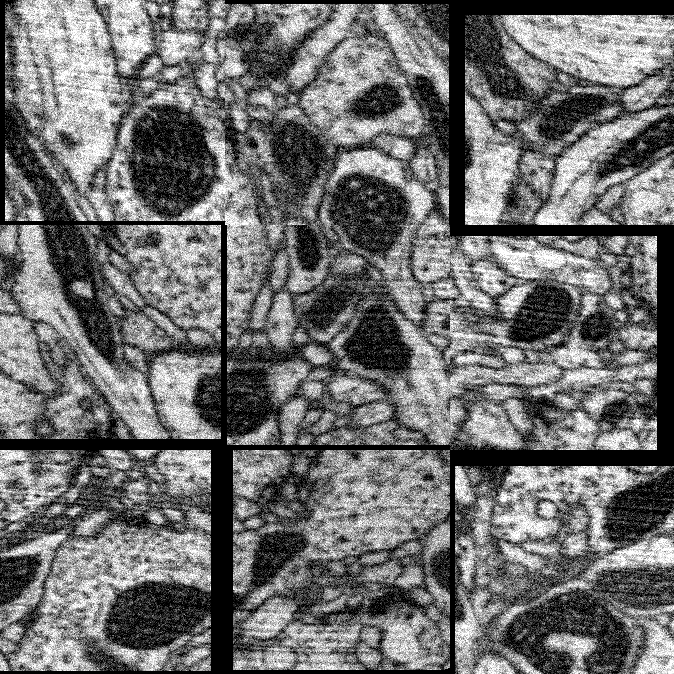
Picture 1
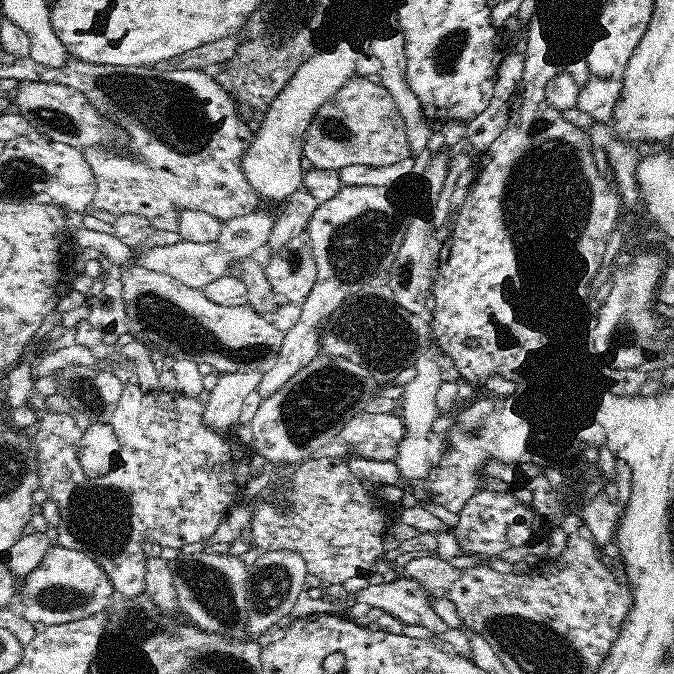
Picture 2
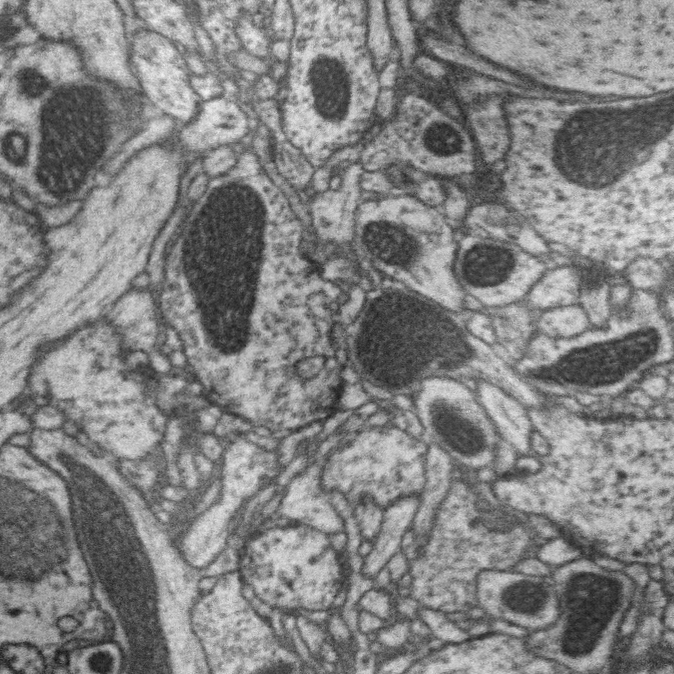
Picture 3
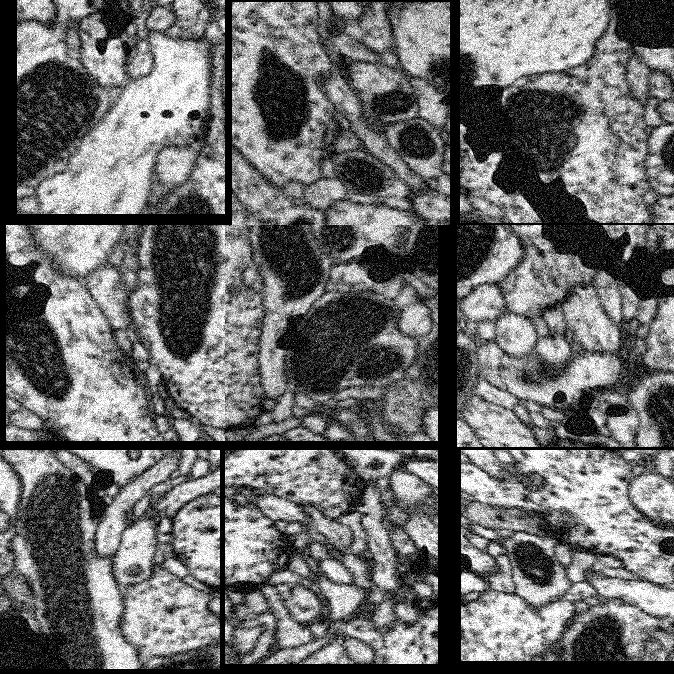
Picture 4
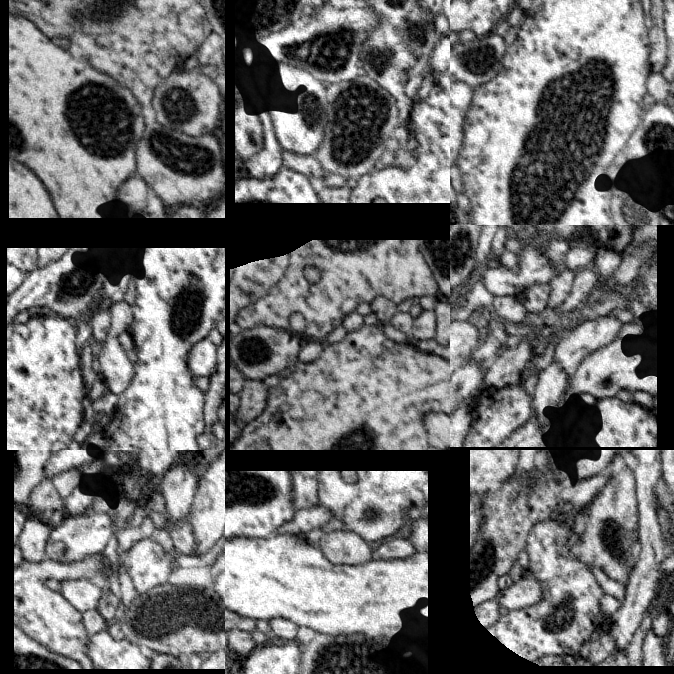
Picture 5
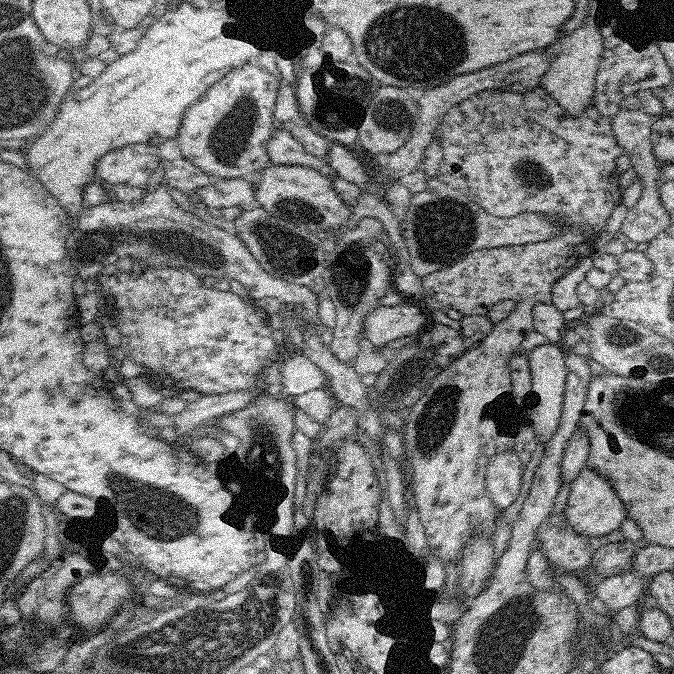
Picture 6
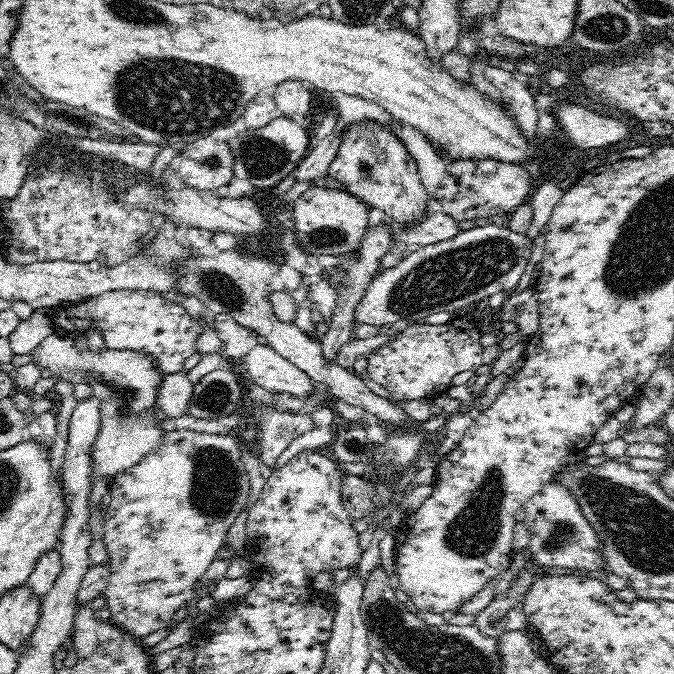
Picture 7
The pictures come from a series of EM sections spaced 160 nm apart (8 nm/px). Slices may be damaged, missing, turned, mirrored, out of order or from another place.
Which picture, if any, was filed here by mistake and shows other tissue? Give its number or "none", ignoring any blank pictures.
none

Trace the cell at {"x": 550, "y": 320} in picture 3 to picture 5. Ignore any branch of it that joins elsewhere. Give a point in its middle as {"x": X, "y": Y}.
{"x": 82, "y": 593}

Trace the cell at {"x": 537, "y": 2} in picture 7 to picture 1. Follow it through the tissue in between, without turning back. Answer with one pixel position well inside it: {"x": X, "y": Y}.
{"x": 130, "y": 27}

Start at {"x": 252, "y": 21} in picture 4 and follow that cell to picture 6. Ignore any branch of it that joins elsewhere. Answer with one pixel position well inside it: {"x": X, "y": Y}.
{"x": 227, "y": 135}

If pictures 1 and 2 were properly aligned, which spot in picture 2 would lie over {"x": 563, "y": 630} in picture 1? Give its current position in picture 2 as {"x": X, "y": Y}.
{"x": 149, "y": 644}

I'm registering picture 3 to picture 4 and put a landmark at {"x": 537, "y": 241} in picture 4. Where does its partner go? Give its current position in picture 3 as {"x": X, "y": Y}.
{"x": 582, "y": 256}

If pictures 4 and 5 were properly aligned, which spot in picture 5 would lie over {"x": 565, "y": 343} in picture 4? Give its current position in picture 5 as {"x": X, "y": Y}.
{"x": 33, "y": 559}

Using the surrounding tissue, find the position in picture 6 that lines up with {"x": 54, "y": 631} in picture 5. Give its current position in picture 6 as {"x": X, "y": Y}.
{"x": 471, "y": 279}

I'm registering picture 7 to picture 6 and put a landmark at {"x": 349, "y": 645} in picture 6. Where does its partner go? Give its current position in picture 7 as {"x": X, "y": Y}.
{"x": 294, "y": 652}

